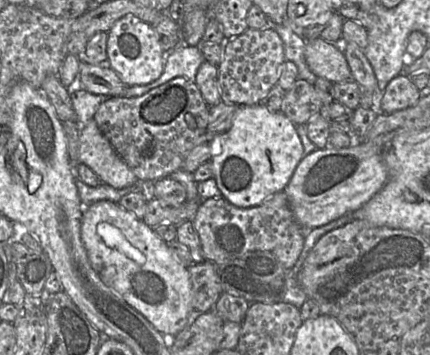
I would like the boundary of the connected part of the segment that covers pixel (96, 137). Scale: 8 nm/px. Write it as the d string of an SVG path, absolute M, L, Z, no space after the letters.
M94 119L80 126L78 160L88 166L103 184L114 189L127 188L140 181L116 153Z

